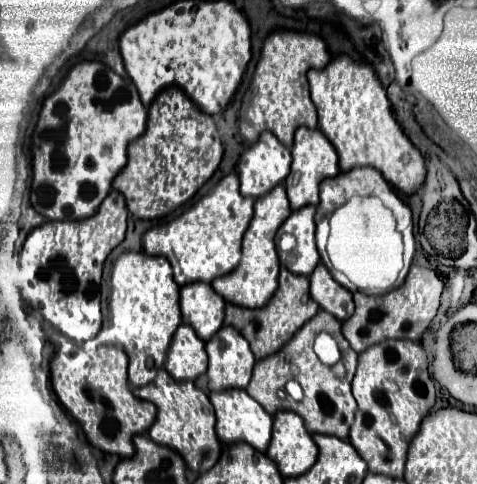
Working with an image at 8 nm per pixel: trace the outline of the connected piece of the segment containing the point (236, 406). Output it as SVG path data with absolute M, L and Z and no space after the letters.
M223 390L223 392L211 392L209 400L215 408L215 416L217 416L217 436L221 438L221 442L225 444L233 444L233 442L247 442L251 444L255 450L265 452L269 446L269 438L271 438L271 426L273 426L273 418L267 414L267 410L253 400L245 390Z

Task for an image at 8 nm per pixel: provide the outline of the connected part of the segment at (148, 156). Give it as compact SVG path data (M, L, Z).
M171 86L171 88L163 90L151 102L147 128L137 140L133 140L129 144L127 164L113 180L113 188L125 196L127 208L131 214L135 214L139 218L161 218L195 196L195 192L217 170L221 156L223 156L223 144L217 136L217 124L215 124L213 116L207 116L205 112L201 112L181 88Z

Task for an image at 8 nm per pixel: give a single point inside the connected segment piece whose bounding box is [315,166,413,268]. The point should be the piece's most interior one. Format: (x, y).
(364, 181)

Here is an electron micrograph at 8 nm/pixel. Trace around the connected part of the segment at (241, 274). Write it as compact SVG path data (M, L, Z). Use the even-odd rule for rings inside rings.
M283 184L275 186L267 196L261 196L259 200L255 200L255 214L243 236L241 262L237 264L235 270L211 282L215 292L219 292L227 302L237 304L237 306L247 306L247 308L259 308L267 304L269 296L277 288L277 276L279 276L279 256L275 250L275 232L289 214L291 214L291 206L289 206Z

